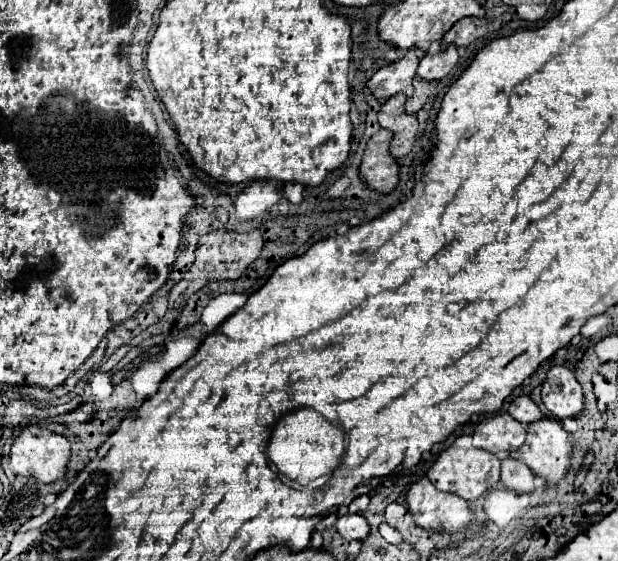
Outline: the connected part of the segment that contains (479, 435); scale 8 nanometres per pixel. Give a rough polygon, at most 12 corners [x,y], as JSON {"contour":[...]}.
{"contour":[[508,412],[474,430],[474,446],[492,454],[518,450],[526,428]]}

